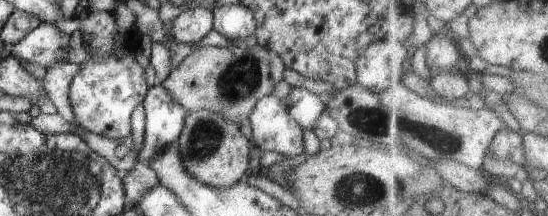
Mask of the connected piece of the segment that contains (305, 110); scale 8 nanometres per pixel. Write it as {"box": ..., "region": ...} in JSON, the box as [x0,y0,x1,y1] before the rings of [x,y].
{"box":[281,88,324,131],"region":[[[293,88],[281,103],[289,109],[289,117],[299,123],[304,131],[314,129],[321,111],[324,111],[319,95],[302,88]]]}

